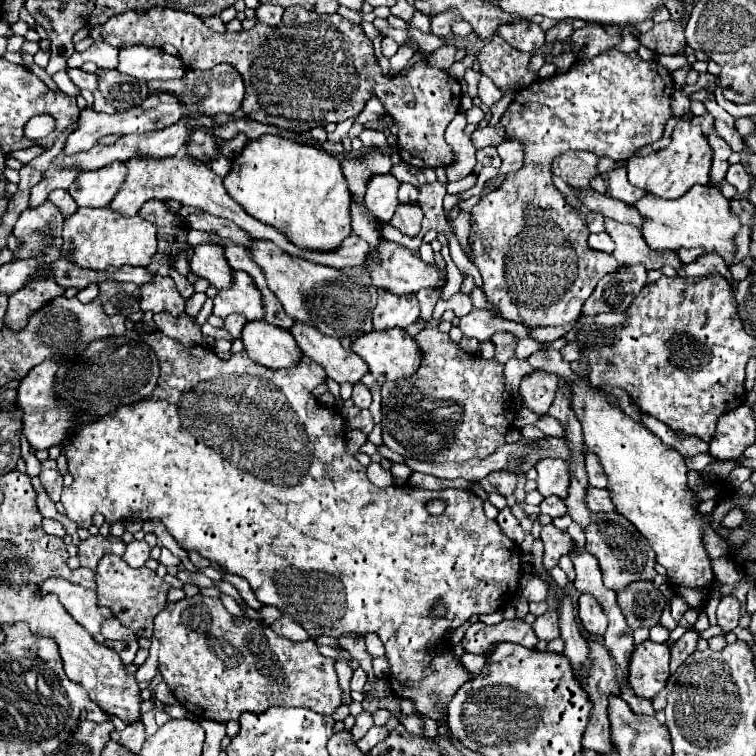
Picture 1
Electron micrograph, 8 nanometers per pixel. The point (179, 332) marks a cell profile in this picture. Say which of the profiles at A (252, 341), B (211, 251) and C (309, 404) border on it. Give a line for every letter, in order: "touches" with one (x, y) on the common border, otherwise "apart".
A: apart
B: apart
C: touches (176, 340)

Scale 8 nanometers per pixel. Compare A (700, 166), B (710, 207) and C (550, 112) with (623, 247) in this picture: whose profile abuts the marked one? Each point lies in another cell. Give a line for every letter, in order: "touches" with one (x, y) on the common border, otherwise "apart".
A: apart
B: touches (653, 249)
C: touches (617, 259)

